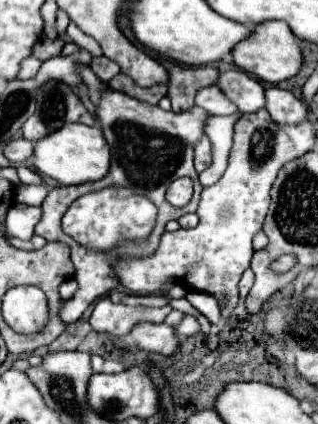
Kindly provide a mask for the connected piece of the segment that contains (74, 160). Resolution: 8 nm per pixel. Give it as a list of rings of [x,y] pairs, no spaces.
[[[66,123],[60,131],[40,139],[34,147],[34,165],[38,173],[52,177],[60,185],[78,185],[88,181],[98,181],[108,173],[110,167],[110,147],[102,135],[100,127],[88,127],[82,123]]]

